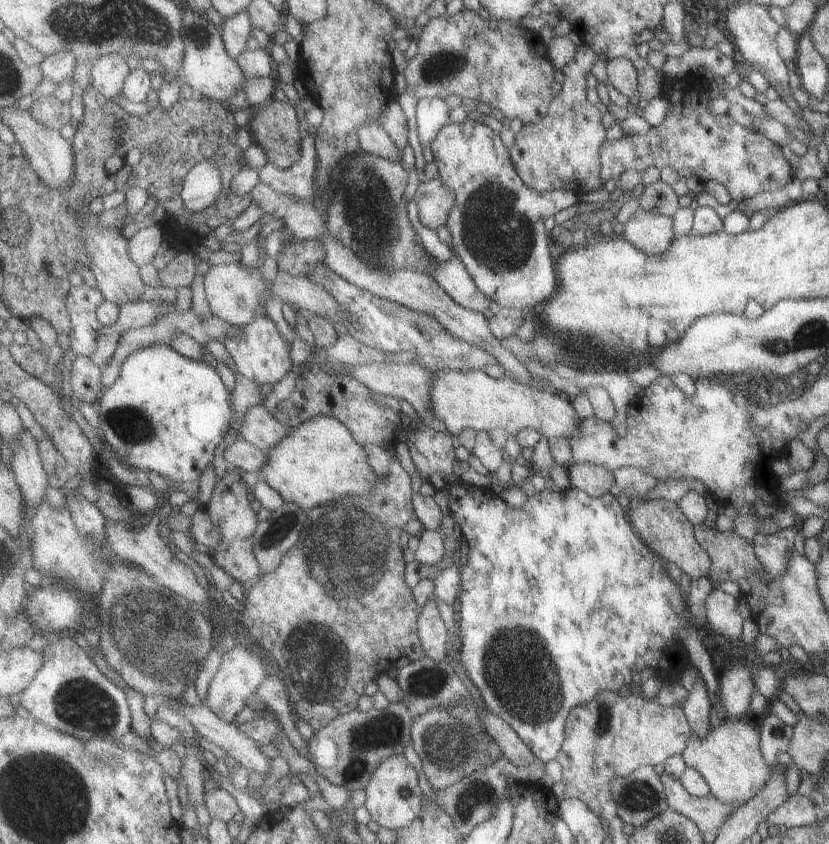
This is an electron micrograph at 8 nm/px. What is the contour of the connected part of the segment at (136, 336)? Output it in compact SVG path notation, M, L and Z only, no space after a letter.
M191 308L187 311L171 311L161 318L158 318L153 324L138 328L131 329L124 332L123 340L119 343L115 354L111 357L111 360L107 363L107 366L102 370L102 383L105 389L108 389L119 376L123 363L126 358L131 356L136 350L152 347L153 345L169 345L172 343L176 333L185 333L192 336L199 345L209 344L211 340L217 340L223 343L227 338L237 339L238 335L242 334L242 330L238 325L231 325L227 321L224 321L221 317L211 315L209 317L202 317L199 314L192 311Z

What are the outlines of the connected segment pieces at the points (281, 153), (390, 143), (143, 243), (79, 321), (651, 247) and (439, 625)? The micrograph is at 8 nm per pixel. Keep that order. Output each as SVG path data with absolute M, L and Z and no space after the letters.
M286 98L285 102L273 100L256 109L250 122L249 130L252 140L263 146L268 160L279 168L286 169L294 165L300 158L301 134L299 134L299 120L293 104Z
M365 123L359 127L359 142L363 151L373 153L396 163L404 158L403 151L396 145L391 135L377 123Z
M159 223L149 224L134 232L129 238L130 257L138 264L139 268L151 264L161 245L165 241L165 232Z
M83 282L80 286L72 286L68 292L66 307L70 312L72 320L72 331L66 340L66 348L71 348L77 356L90 357L97 348L100 330L103 328L96 315L96 310L104 303L103 293L98 287L92 287L90 284Z
M639 207L623 225L621 236L648 255L660 255L675 237L670 216L645 212Z
M433 598L421 608L418 618L418 629L422 645L426 648L426 656L435 662L443 662L447 656L447 644L449 644L449 633L447 626L441 618L439 606Z

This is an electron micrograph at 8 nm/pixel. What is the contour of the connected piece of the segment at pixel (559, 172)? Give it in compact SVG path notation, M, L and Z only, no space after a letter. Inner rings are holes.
M582 42L578 47L576 57L566 64L563 73L566 79L562 82L562 89L559 95L554 96L549 107L549 112L543 120L538 123L527 123L516 134L515 144L510 148L511 160L514 161L515 168L526 181L526 184L539 192L554 191L557 189L570 190L578 193L581 197L589 190L601 189L603 186L601 168L601 150L605 143L605 126L601 124L601 110L589 102L587 98L587 76L591 68L597 62L599 52L587 42Z

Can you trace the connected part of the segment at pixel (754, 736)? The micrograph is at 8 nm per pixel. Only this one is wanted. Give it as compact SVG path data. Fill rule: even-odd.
M722 716L720 724L700 739L693 734L680 752L684 766L697 771L707 783L710 794L720 803L745 804L767 782L772 766L764 762L758 749L759 731L745 722Z

